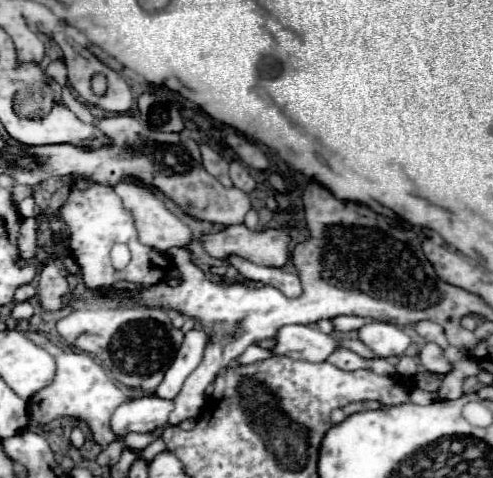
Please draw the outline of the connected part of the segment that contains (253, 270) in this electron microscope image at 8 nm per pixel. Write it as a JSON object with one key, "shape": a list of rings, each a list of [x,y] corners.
{"shape":[[[229,257],[227,261],[245,279],[259,281],[259,283],[265,283],[265,285],[271,285],[271,287],[277,287],[287,297],[299,297],[301,295],[301,283],[299,283],[299,277],[295,273],[289,273],[285,269],[261,267],[261,265],[255,265],[255,263],[247,261],[247,259],[241,259],[241,257]]]}

